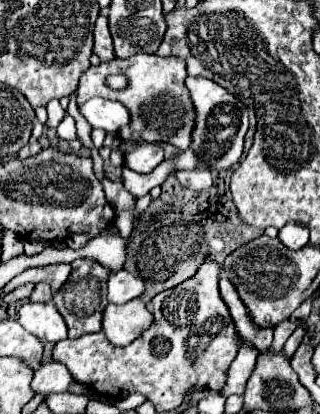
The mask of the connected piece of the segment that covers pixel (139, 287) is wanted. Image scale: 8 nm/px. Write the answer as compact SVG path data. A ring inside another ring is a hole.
M119 270L109 278L107 298L113 304L125 304L133 298L139 298L145 290L145 282L139 276L133 276L127 270Z

